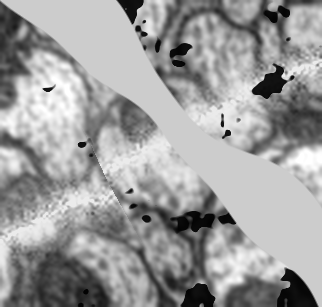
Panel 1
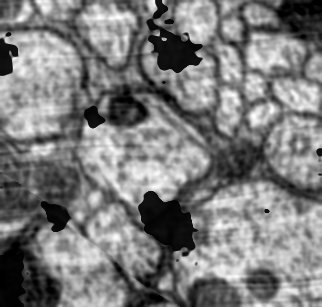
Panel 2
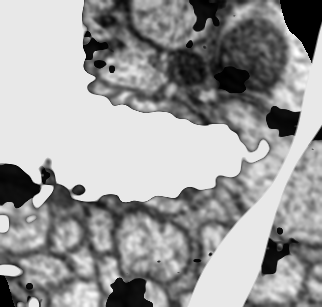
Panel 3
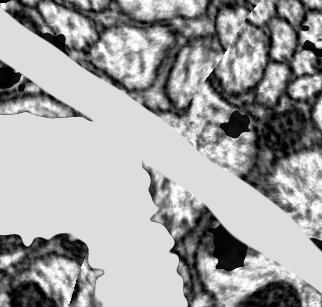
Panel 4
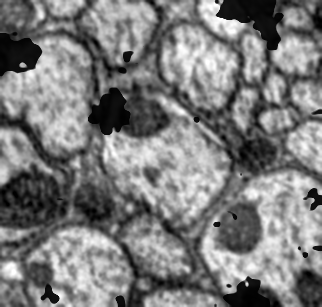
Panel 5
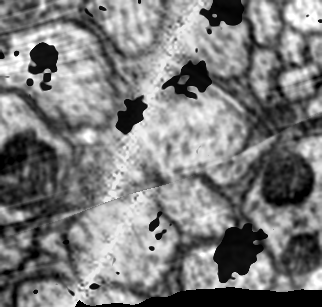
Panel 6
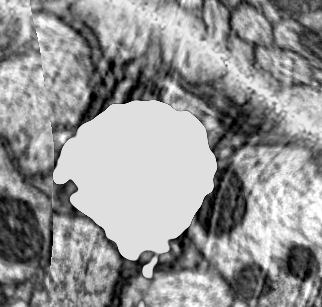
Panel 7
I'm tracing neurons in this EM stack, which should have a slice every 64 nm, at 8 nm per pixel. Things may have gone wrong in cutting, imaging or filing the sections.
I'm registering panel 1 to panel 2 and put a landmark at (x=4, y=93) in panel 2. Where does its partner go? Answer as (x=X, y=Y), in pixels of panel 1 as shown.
(x=37, y=135)

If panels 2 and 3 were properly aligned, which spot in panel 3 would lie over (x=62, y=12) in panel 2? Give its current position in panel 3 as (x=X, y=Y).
(x=321, y=271)

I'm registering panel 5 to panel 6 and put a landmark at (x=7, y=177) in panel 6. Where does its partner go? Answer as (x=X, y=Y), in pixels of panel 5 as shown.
(x=10, y=205)

